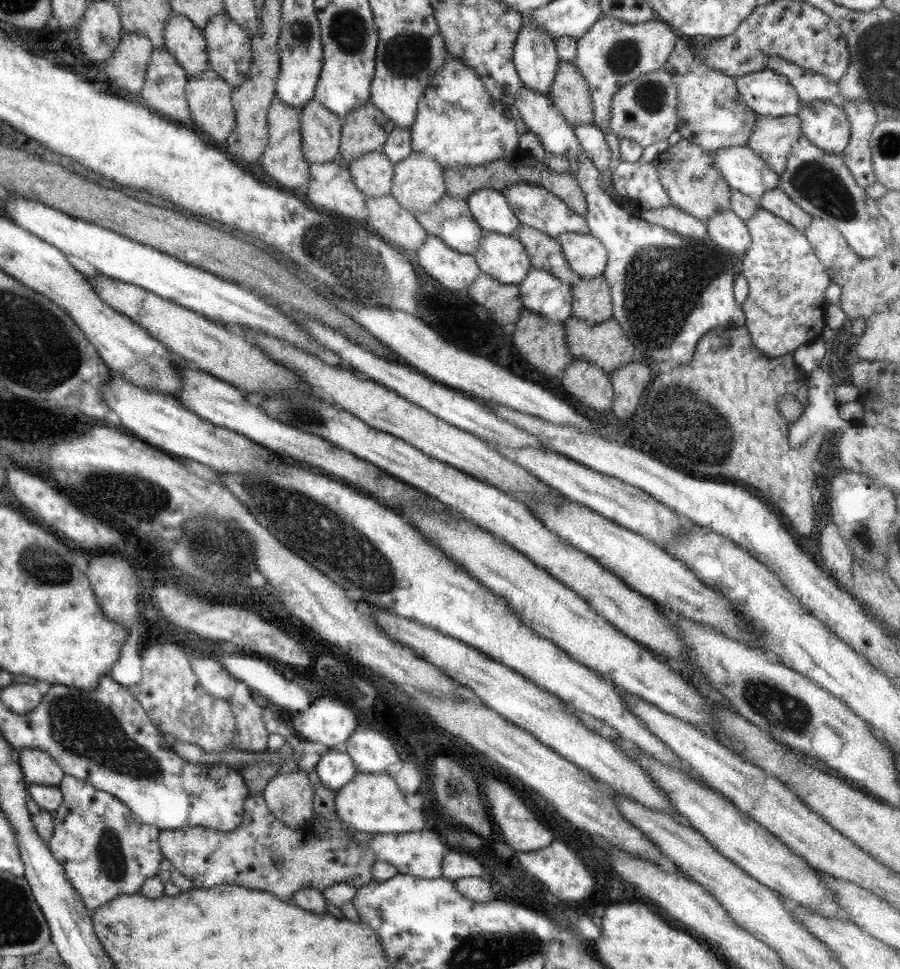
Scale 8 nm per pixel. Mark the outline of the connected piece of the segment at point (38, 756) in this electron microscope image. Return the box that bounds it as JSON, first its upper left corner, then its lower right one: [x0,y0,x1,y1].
[20,749,64,787]

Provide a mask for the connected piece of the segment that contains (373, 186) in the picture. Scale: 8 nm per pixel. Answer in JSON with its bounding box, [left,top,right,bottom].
[347,152,394,197]

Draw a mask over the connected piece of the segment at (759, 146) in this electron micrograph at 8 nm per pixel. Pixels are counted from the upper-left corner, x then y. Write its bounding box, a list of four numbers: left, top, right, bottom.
[747,115,802,176]

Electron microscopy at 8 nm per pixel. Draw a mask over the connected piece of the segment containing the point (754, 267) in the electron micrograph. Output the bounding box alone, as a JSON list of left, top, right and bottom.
[741,206,831,358]

